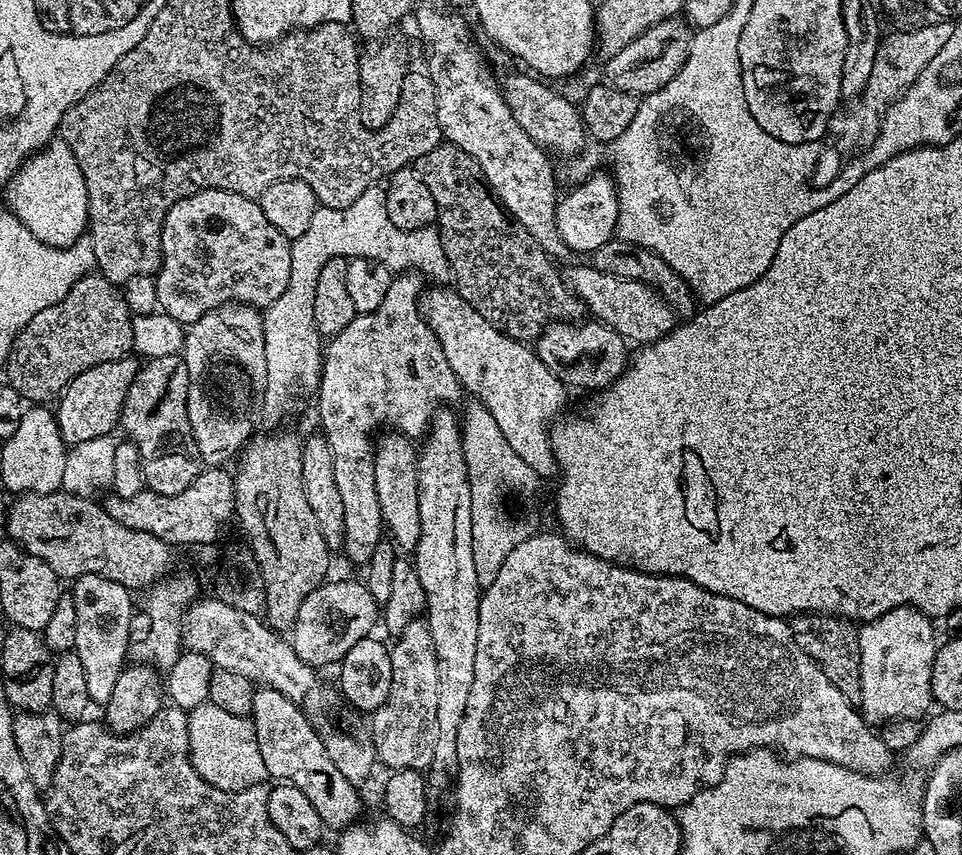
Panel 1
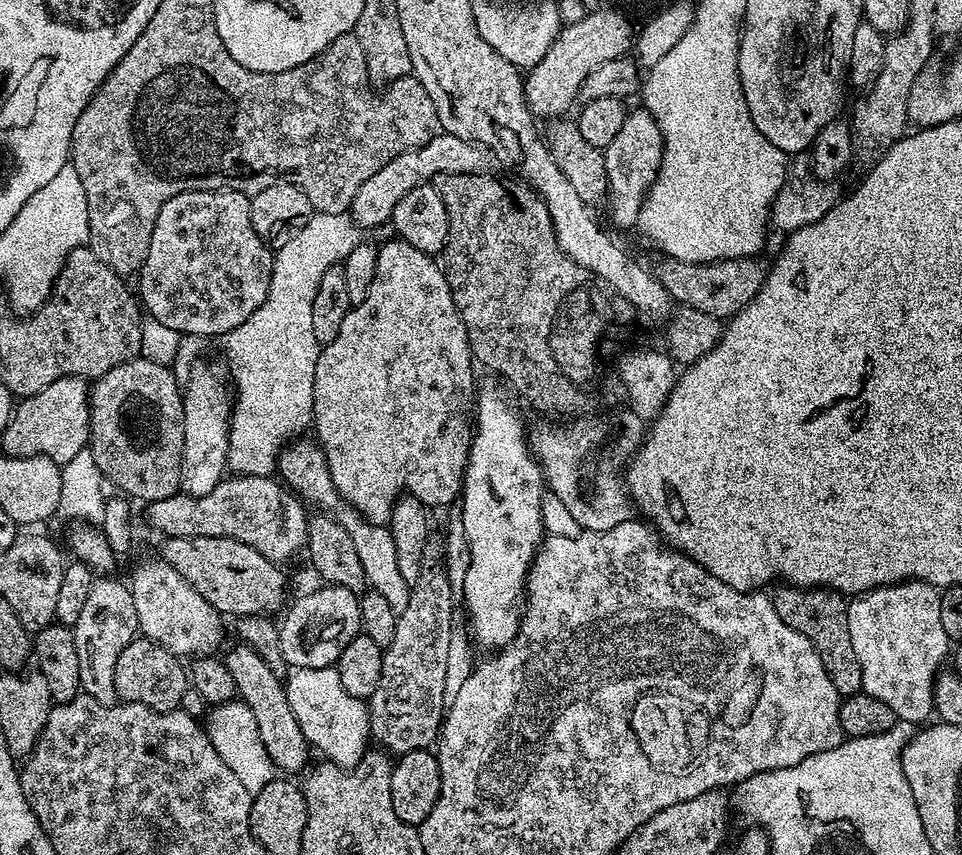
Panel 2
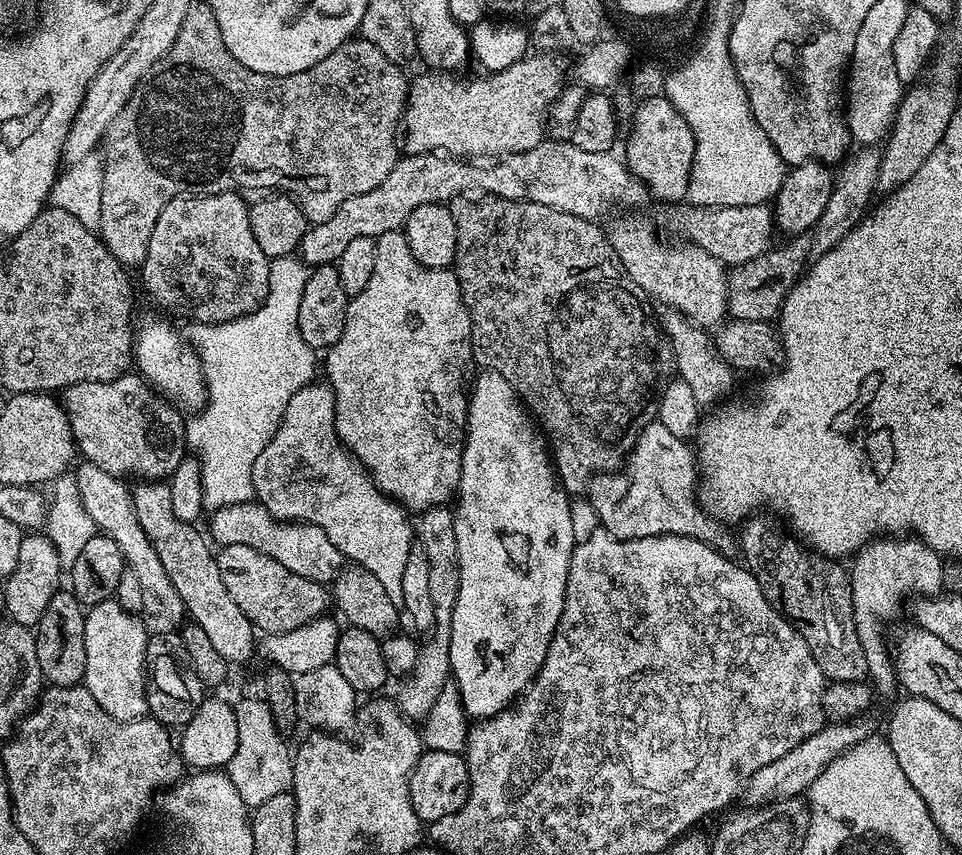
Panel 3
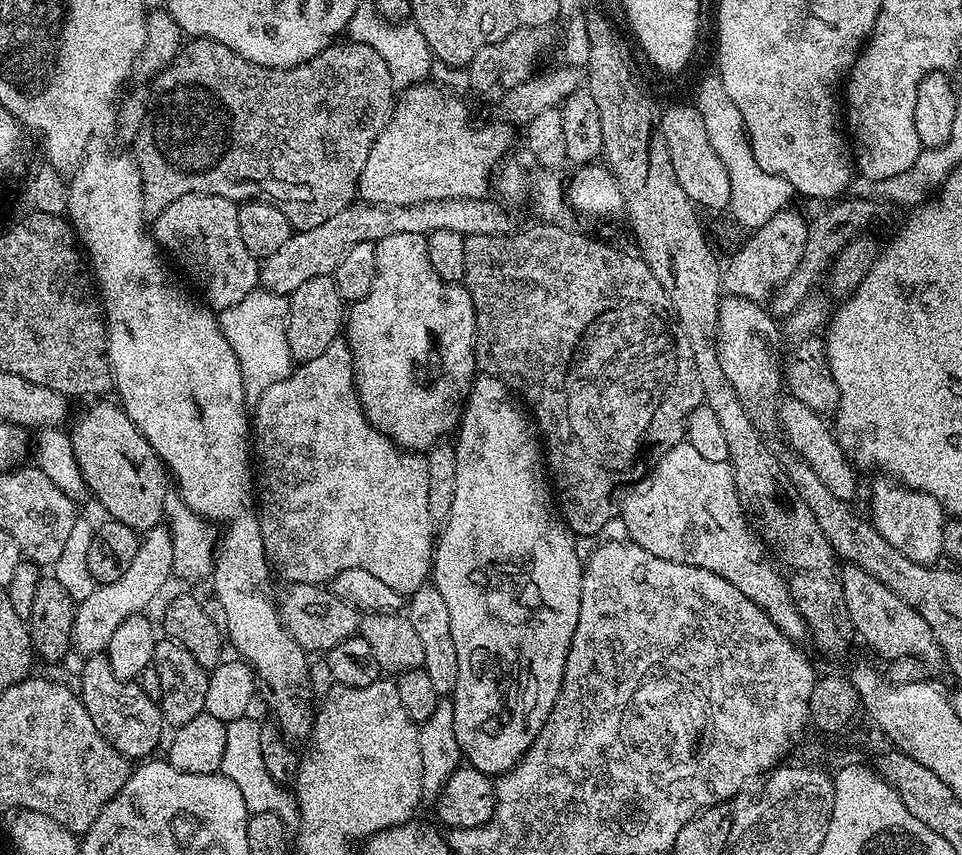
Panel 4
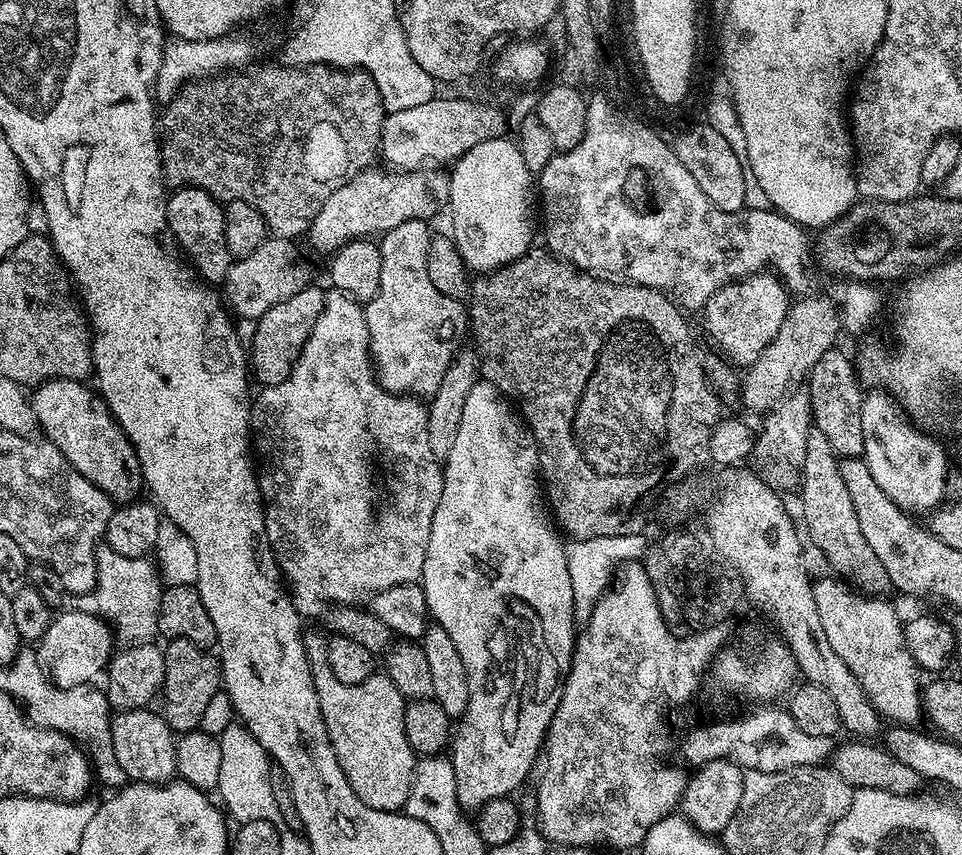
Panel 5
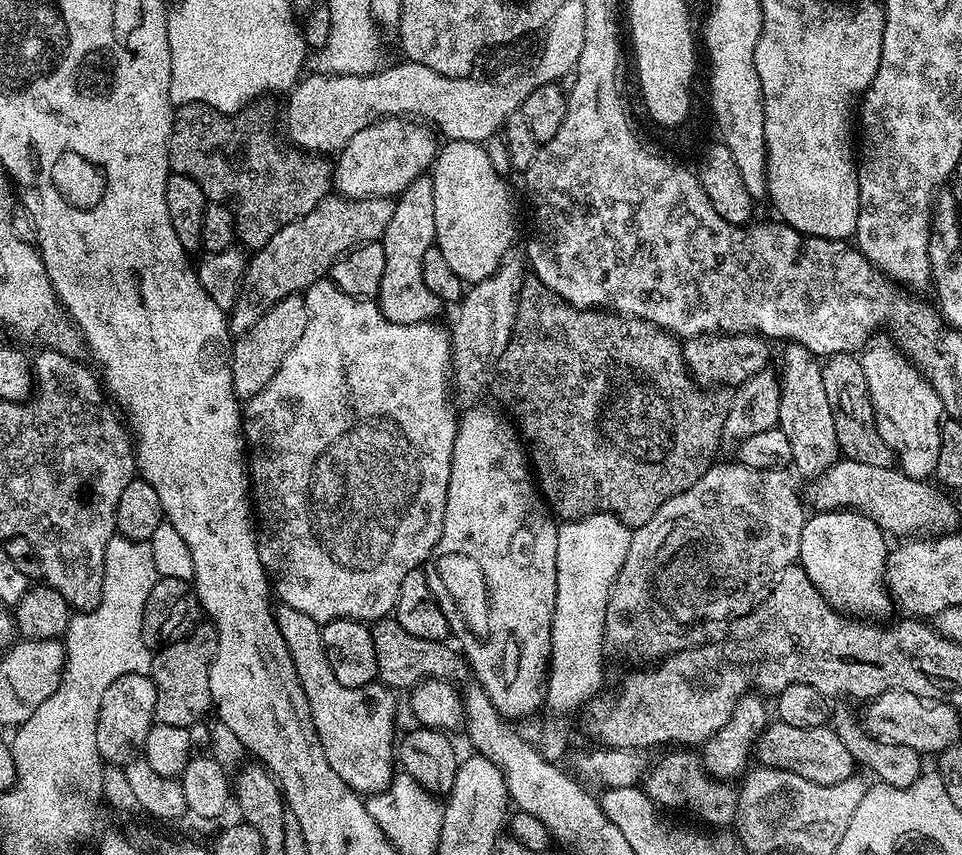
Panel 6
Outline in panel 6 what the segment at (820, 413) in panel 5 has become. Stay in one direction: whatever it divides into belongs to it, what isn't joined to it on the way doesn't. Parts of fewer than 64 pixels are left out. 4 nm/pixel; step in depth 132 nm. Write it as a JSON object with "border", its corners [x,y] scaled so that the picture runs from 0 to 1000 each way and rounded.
{"border":[[[876,412],[860,418],[854,426],[854,448],[859,451],[859,467],[863,469],[863,480],[867,484],[874,530],[888,540],[928,546],[929,530],[921,517],[917,517],[917,508],[913,508],[911,481],[900,451],[900,437],[896,437],[893,415]]]}

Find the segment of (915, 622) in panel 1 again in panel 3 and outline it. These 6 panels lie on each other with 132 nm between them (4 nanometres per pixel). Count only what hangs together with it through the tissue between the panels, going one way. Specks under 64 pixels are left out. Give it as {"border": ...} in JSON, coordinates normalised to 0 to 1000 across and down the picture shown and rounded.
{"border":[[[911,629],[890,647],[884,660],[886,675],[886,708],[888,727],[896,760],[900,765],[900,779],[905,799],[912,806],[931,805],[933,794],[928,764],[919,754],[915,740],[915,725],[923,725],[936,716],[936,701],[947,692],[960,697],[974,696],[980,689],[979,671],[982,656],[976,646],[955,629]]]}

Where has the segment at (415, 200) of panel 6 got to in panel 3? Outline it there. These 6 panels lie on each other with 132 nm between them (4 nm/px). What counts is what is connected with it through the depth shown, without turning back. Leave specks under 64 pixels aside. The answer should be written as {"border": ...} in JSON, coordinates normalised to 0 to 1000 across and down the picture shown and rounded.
{"border":[[[413,269],[410,271],[402,271],[396,276],[390,277],[391,287],[389,288],[389,320],[385,320],[385,331],[380,333],[380,339],[376,339],[376,344],[365,347],[362,353],[362,361],[360,363],[360,372],[358,373],[358,380],[356,381],[356,391],[351,395],[351,400],[347,400],[344,407],[340,408],[338,419],[335,421],[335,435],[339,441],[339,448],[342,454],[345,455],[347,461],[347,475],[349,476],[349,506],[351,512],[358,519],[359,524],[366,530],[369,537],[373,538],[378,549],[383,551],[383,556],[387,558],[387,561],[394,568],[395,574],[400,580],[407,581],[413,589],[420,591],[421,595],[425,600],[436,601],[442,599],[444,594],[456,594],[465,591],[467,586],[475,579],[478,568],[478,556],[480,554],[480,536],[482,535],[482,517],[484,513],[484,506],[486,504],[486,464],[491,457],[493,448],[493,422],[491,420],[491,378],[489,377],[489,367],[484,363],[484,353],[480,349],[480,339],[478,338],[478,331],[474,324],[473,317],[464,313],[444,313],[439,311],[439,306],[435,306],[435,302],[430,302],[430,297],[426,297],[426,283],[422,283],[419,270]]]}

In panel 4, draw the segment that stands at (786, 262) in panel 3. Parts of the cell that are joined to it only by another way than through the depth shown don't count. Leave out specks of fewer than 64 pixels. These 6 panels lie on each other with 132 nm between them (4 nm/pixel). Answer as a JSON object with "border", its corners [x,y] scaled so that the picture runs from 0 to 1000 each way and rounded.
{"border":[[[873,232],[862,237],[858,248],[852,248],[848,253],[848,262],[843,263],[838,283],[838,292],[821,325],[812,332],[800,347],[800,365],[804,371],[818,372],[837,354],[836,349],[844,337],[844,331],[852,323],[852,317],[860,315],[862,309],[872,297],[873,294],[890,276],[899,270],[898,267],[911,253],[912,240],[905,234],[892,234],[887,232]]]}

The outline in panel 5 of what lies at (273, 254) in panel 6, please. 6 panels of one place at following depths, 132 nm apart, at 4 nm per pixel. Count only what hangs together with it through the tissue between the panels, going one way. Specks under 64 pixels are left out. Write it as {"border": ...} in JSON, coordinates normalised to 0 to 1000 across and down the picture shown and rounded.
{"border":[[[379,196],[339,232],[318,273],[318,281],[331,294],[344,297],[362,281],[391,278],[410,269],[410,264],[418,264],[418,260],[445,257],[456,246],[457,239],[465,240],[467,207],[460,200],[413,201],[395,196]]]}

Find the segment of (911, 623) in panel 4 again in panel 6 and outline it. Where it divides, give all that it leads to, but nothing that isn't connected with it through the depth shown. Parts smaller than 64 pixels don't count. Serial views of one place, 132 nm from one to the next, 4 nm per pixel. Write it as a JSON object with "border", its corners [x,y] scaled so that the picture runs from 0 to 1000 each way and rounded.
{"border":[[[816,401],[815,427],[809,433],[811,446],[811,478],[809,498],[817,508],[823,527],[822,546],[828,547],[836,559],[853,557],[869,544],[875,530],[871,522],[871,508],[867,498],[867,484],[859,467],[859,451],[854,448],[854,426],[842,409],[832,402]]]}

